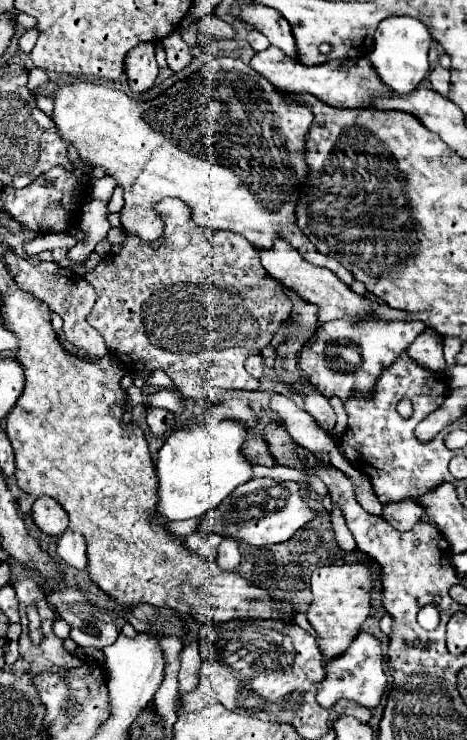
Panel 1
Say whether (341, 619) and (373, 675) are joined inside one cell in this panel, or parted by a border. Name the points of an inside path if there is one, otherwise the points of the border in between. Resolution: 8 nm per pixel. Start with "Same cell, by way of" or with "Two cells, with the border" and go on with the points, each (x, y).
Two cells, with the border (325, 664), (346, 654), (352, 641), (362, 631)

